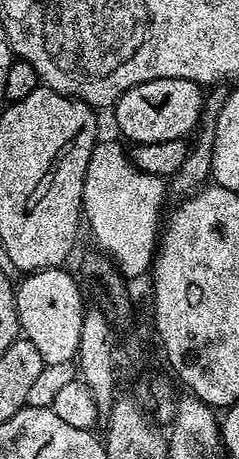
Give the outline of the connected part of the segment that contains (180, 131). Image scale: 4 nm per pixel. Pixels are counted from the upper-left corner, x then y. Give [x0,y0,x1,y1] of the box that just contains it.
[113,79,205,145]

